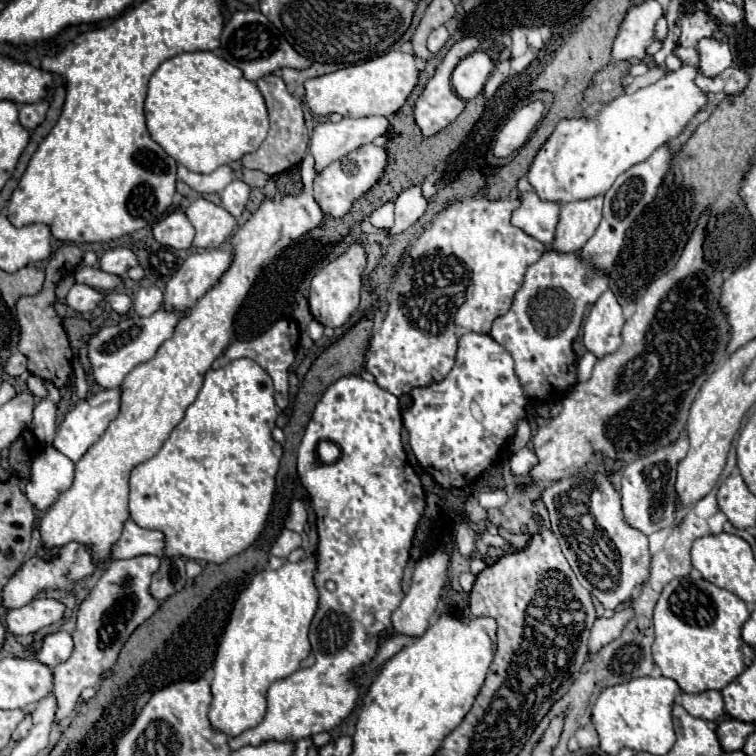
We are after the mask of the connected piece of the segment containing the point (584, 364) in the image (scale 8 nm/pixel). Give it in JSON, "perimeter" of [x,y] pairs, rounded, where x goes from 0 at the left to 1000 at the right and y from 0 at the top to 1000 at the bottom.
{"perimeter":[[[778,464],[767,474],[767,479],[763,484],[765,503],[767,503],[767,505],[772,505],[772,503],[780,500],[788,479],[790,474],[787,470]]]}

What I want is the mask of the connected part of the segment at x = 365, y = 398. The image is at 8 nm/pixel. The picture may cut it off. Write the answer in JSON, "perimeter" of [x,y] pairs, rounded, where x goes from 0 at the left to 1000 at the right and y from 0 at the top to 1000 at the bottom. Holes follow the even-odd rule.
{"perimeter":[[[455,497],[434,511],[426,529],[421,532],[413,556],[405,563],[402,579],[394,593],[394,630],[399,643],[410,653],[413,672],[421,683],[421,757],[418,775],[423,783],[423,796],[418,815],[410,828],[410,852],[418,854],[418,878],[397,884],[394,889],[365,899],[354,910],[354,939],[349,952],[317,974],[302,979],[304,989],[341,987],[347,981],[394,981],[410,976],[421,968],[439,966],[447,960],[468,937],[474,923],[474,910],[466,902],[466,886],[495,870],[500,860],[500,839],[516,836],[516,812],[532,796],[532,757],[542,735],[545,712],[556,683],[561,680],[561,648],[537,608],[532,582],[532,548],[529,534],[521,521],[503,513],[497,505],[484,505],[474,497]],[[423,582],[442,585],[452,603],[442,614],[426,614],[418,606],[418,593]],[[431,770],[442,770],[442,780],[431,778]]]}

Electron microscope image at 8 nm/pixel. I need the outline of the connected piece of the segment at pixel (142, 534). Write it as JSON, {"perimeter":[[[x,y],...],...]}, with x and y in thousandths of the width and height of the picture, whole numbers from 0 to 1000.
{"perimeter":[[[167,688],[159,714],[153,720],[148,720],[148,725],[146,725],[143,741],[146,743],[167,741],[167,738],[188,735],[188,733],[214,735],[214,725],[217,725],[214,704],[190,701],[190,698],[180,696],[175,688]]]}

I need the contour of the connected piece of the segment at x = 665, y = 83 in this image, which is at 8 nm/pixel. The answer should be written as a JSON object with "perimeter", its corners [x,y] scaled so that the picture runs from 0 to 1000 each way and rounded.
{"perimeter":[[[905,85],[868,111],[847,116],[839,124],[817,127],[802,138],[786,159],[741,159],[735,175],[722,185],[717,201],[709,204],[698,228],[698,241],[706,246],[706,254],[717,265],[741,270],[802,257],[820,230],[860,209],[870,193],[894,183],[915,153],[937,138],[934,122],[918,108],[921,101],[921,87]]]}

